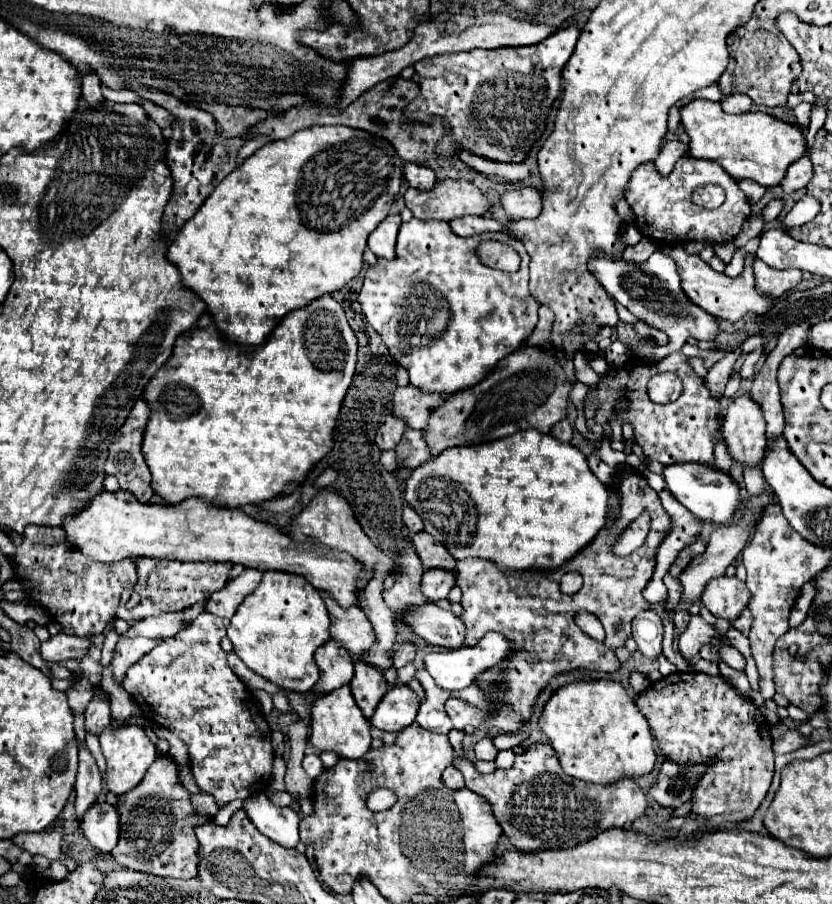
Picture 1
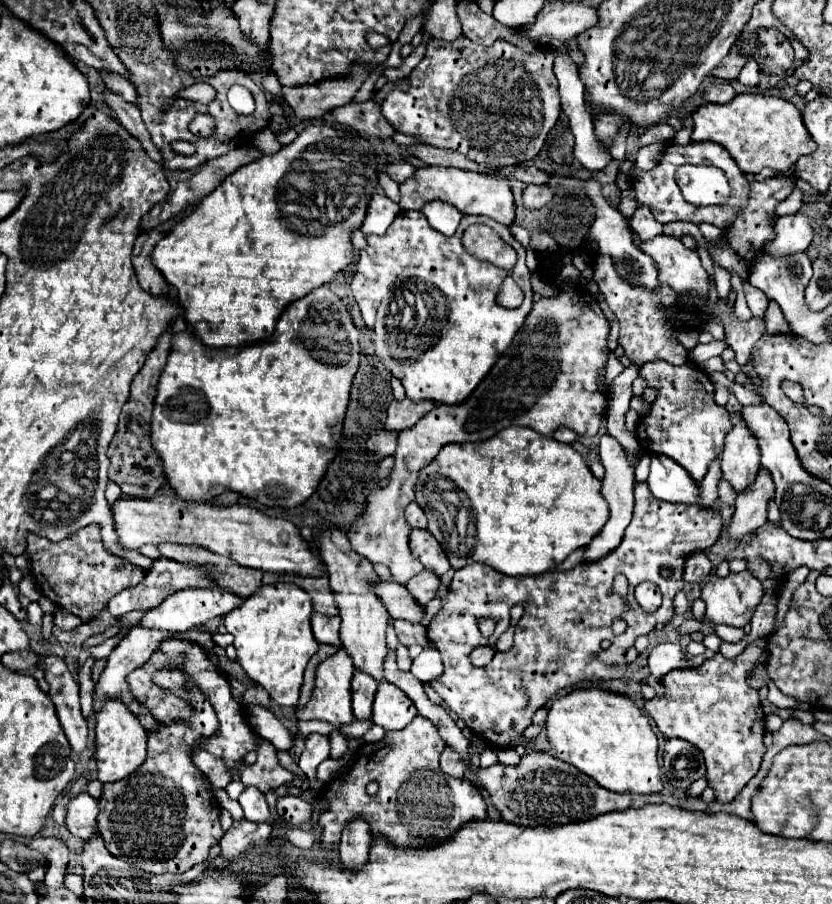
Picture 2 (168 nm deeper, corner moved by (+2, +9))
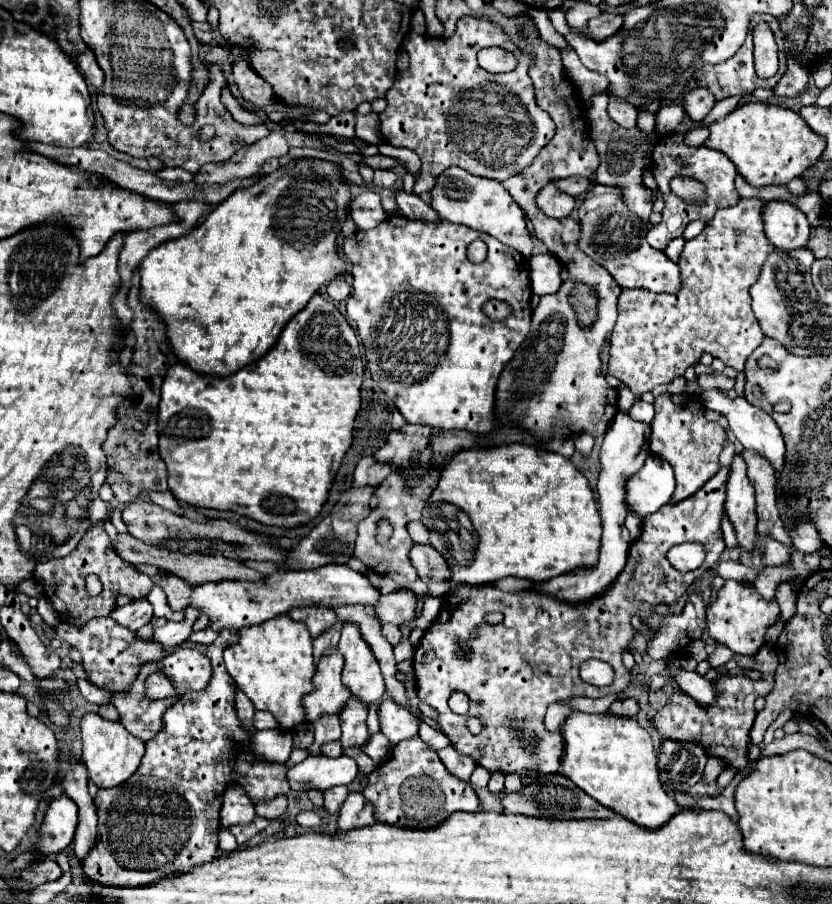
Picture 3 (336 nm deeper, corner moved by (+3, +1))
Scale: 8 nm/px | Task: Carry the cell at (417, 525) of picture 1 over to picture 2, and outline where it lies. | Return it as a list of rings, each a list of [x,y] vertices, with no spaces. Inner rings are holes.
[[[410,503],[406,507],[406,521],[410,523],[410,527],[420,527],[420,529],[426,529],[426,515],[424,511],[416,505],[416,503]]]

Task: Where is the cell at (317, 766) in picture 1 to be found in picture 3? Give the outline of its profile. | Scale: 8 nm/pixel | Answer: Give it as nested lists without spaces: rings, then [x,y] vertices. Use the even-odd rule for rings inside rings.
[[[323,715],[315,723],[315,743],[309,747],[311,755],[321,755],[319,747],[327,741],[337,741],[341,737],[341,727],[339,727],[339,715]]]

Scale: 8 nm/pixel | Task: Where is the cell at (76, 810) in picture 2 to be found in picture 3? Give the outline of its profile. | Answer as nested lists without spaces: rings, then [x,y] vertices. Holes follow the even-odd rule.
[[[67,795],[53,799],[45,811],[43,825],[39,829],[39,841],[33,845],[37,857],[49,857],[59,851],[65,851],[73,841],[77,825],[75,803]]]

